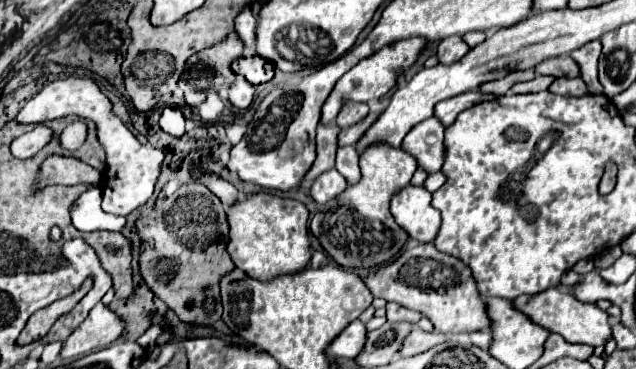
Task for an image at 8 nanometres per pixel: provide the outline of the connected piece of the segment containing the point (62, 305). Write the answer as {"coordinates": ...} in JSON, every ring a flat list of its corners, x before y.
{"coordinates":[[84,283,80,289,76,289,74,293,66,295,64,299,54,301,52,305,36,311,36,313,32,315,32,319,28,319,24,331,20,333,18,343,20,343,20,345,26,345,26,343,32,343,32,341,42,339,42,337,50,331,50,327,56,323,56,319,58,319,60,315,64,315,64,313,68,313,68,311,72,311,72,309,76,307,76,303,88,293,88,289,90,289,88,283]]}

